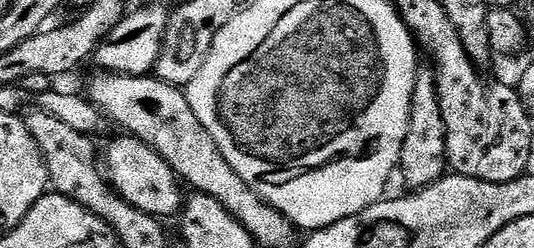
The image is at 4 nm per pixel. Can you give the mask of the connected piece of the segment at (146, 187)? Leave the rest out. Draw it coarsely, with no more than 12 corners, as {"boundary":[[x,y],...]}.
{"boundary":[[119,137],[101,158],[107,181],[160,220],[185,201],[159,153]]}

